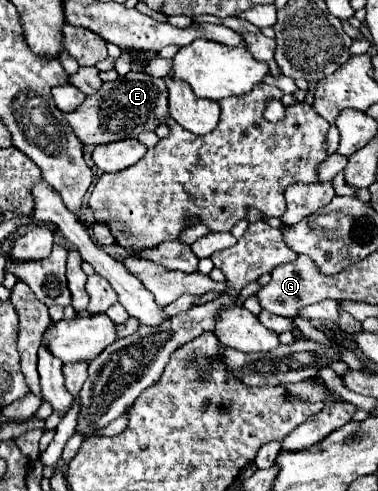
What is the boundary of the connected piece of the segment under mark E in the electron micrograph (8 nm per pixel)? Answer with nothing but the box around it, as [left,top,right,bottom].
[64,71,168,145]

